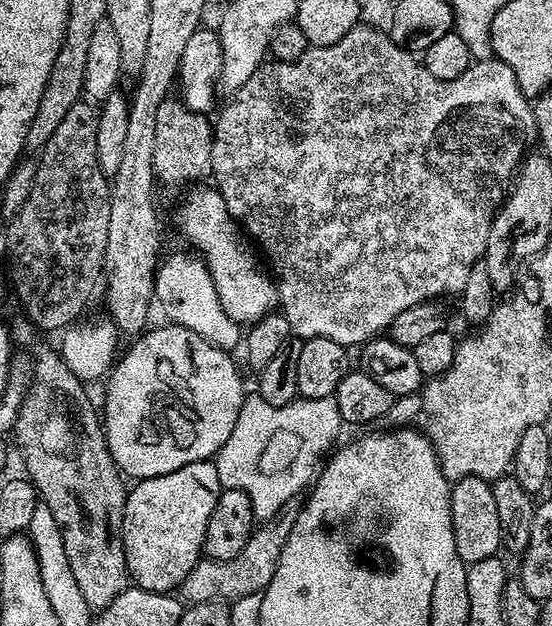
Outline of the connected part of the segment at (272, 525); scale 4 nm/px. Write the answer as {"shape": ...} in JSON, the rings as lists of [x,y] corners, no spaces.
{"shape":[[[291,497],[273,517],[255,526],[252,538],[234,555],[234,559],[215,561],[209,557],[201,559],[196,566],[182,579],[178,590],[185,602],[197,605],[207,601],[223,601],[231,603],[239,597],[254,597],[263,594],[264,588],[274,579],[274,571],[278,567],[278,555],[282,555],[282,547],[286,547],[286,539],[290,537],[290,527],[294,527],[294,519],[298,519],[300,497]]]}

